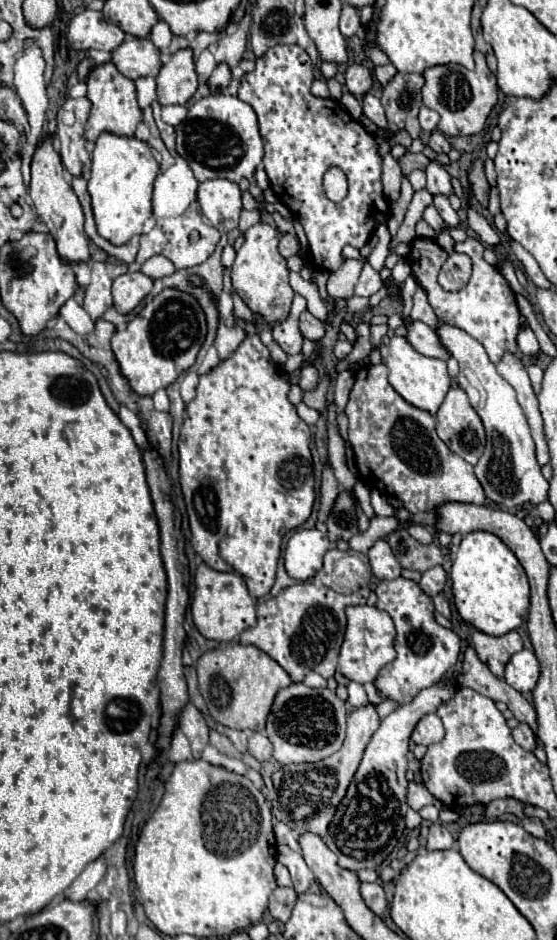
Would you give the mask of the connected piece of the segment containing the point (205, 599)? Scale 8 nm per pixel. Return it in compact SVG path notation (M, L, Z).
M205 563L197 567L195 573L195 593L191 601L191 613L193 613L193 623L199 629L199 633L207 639L213 641L223 641L229 643L235 637L239 637L245 629L253 627L257 623L257 613L255 613L255 601L247 593L247 587L243 579L237 573L221 573Z

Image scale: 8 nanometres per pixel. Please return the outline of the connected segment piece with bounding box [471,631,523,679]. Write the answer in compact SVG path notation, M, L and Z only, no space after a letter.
M473 631L471 639L473 639L473 647L475 647L479 659L499 679L505 677L503 675L505 665L509 663L511 655L523 649L523 641L521 641L517 631L511 631L511 633L501 635L501 637L491 637L491 635L485 635L481 631Z

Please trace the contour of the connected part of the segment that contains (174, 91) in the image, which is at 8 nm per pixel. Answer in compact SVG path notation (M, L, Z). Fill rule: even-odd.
M179 49L157 75L157 95L161 105L185 105L197 91L197 71L191 49Z

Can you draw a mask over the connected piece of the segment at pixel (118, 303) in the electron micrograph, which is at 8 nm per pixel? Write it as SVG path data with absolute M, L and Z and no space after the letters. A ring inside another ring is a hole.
M129 271L119 275L113 281L113 299L117 311L123 315L133 313L133 309L147 297L151 289L153 289L153 279L143 275L141 271Z

